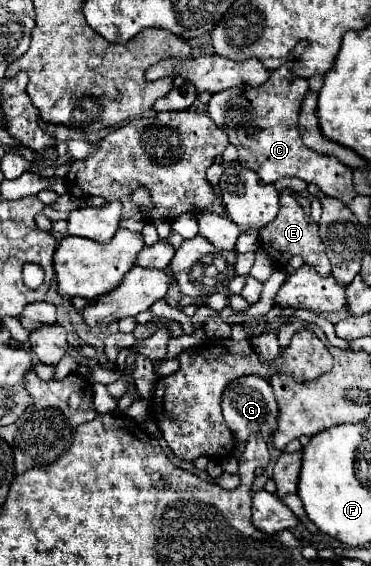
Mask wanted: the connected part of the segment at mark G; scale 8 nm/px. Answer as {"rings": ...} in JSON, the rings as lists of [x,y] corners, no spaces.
{"rings":[[[243,375],[239,379],[233,379],[233,383],[229,383],[223,391],[221,409],[237,441],[247,441],[247,437],[257,431],[261,431],[263,439],[269,439],[273,429],[277,427],[277,403],[273,397],[273,389],[267,379],[257,375]]]}

